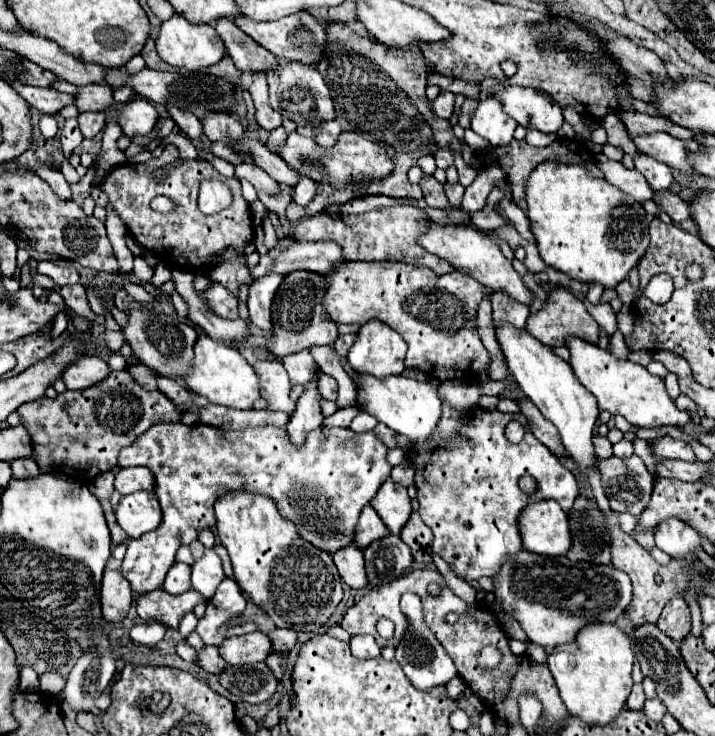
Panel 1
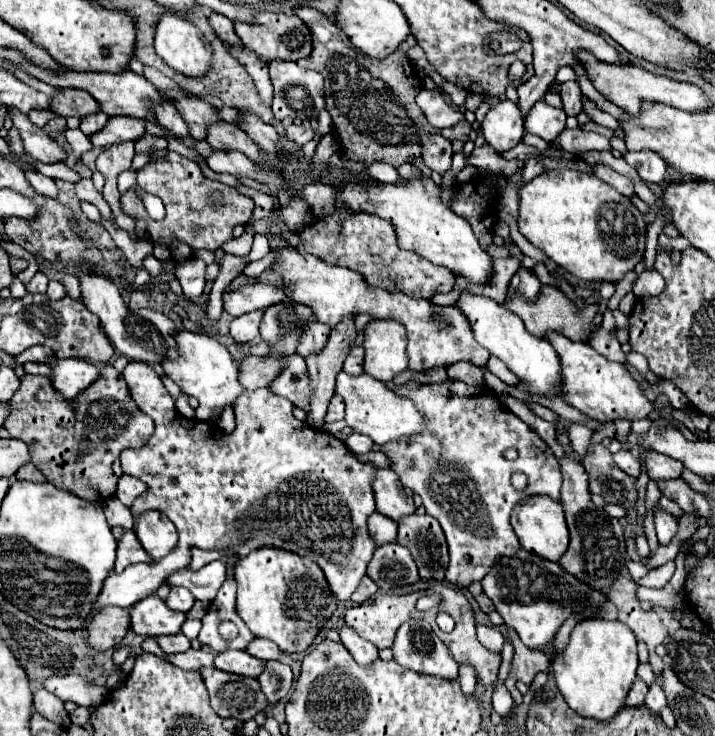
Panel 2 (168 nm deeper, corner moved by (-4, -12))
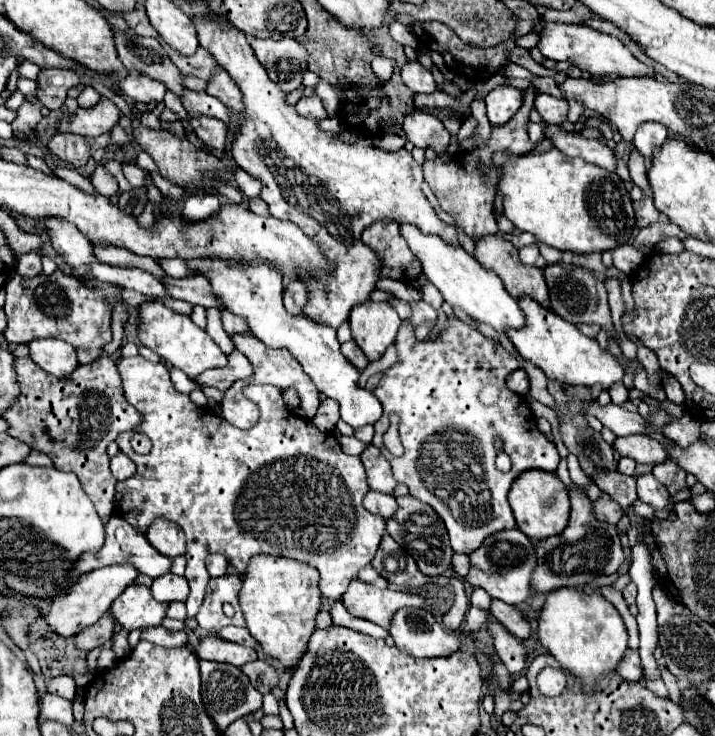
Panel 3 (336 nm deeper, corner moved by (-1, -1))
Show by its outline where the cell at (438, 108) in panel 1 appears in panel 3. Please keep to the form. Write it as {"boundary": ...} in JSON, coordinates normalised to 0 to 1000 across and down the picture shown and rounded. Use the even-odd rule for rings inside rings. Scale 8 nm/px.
{"boundary":[[[569,83],[561,94],[561,107],[578,126],[606,126],[611,121],[603,96],[586,83]]]}

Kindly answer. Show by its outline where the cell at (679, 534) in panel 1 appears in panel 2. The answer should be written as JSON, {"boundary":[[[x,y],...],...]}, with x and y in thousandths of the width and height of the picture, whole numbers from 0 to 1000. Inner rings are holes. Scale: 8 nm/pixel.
{"boundary":[[[920,688],[915,690],[915,709],[917,709],[917,726],[920,726],[920,736],[926,742],[934,742],[937,734],[945,728],[948,723],[948,707],[934,698],[934,696],[926,696]]]}

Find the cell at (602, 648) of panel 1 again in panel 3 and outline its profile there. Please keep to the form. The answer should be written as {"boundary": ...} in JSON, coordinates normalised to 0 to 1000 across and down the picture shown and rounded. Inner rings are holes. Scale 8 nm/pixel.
{"boundary":[[[776,800],[765,808],[754,836],[751,863],[765,887],[813,923],[821,942],[832,936],[832,923],[863,906],[877,882],[877,855],[863,827],[843,808],[821,808],[807,800]]]}

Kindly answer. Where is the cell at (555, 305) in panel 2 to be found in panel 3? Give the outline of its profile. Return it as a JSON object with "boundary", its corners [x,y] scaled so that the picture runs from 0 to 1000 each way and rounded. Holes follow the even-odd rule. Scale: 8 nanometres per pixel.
{"boundary":[[[695,319],[673,322],[664,327],[664,352],[701,376],[715,404],[737,401],[745,409],[768,417],[765,387],[757,365],[731,360],[715,327],[706,327]]]}

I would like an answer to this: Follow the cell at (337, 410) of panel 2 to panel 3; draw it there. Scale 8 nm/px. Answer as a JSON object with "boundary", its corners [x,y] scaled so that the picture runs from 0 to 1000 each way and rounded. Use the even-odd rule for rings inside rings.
{"boundary":[[[466,542],[449,545],[441,567],[435,569],[435,575],[438,575],[446,586],[452,586],[452,588],[463,586],[471,572],[474,572],[474,550],[471,550],[471,545],[466,545]]]}

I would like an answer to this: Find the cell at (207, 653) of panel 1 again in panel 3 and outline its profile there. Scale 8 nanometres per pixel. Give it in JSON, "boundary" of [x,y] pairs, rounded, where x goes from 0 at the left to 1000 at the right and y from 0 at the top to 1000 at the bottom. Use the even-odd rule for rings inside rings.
{"boundary":[[[225,849],[217,855],[200,855],[197,865],[206,868],[208,874],[217,874],[225,879],[259,879],[262,876],[262,860],[259,857],[236,857]]]}

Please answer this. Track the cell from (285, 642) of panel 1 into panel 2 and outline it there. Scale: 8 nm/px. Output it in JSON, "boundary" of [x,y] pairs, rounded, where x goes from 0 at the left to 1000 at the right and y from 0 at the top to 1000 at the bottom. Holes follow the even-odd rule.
{"boundary":[[[369,867],[352,870],[352,872],[347,875],[344,886],[350,886],[352,891],[358,891],[358,894],[364,894],[364,897],[372,897],[372,899],[375,899],[375,897],[392,897],[392,891],[394,891],[392,880],[389,880],[383,872],[369,870]]]}

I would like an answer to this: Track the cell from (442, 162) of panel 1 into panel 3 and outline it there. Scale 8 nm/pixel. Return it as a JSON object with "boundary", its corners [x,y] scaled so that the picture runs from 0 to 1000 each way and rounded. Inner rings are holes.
{"boundary":[[[583,148],[564,164],[564,181],[580,200],[603,200],[608,208],[622,208],[631,186],[620,167],[592,148]]]}

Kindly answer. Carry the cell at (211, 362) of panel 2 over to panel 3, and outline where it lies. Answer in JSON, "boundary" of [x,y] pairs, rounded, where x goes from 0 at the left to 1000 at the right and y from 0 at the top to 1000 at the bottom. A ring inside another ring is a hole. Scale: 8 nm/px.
{"boundary":[[[206,409],[194,417],[192,455],[203,471],[214,474],[225,488],[236,490],[242,499],[250,499],[262,512],[276,512],[284,507],[284,501],[317,496],[317,485],[312,482],[306,469],[284,447],[278,447],[267,436],[267,431],[245,425],[225,409]]]}

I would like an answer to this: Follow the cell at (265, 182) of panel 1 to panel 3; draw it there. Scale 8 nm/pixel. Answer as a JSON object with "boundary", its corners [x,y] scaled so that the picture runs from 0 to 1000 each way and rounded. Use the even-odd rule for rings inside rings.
{"boundary":[[[264,159],[264,167],[273,178],[273,183],[301,200],[301,202],[315,202],[315,192],[317,192],[317,170],[312,170],[312,164],[301,164],[298,159]]]}

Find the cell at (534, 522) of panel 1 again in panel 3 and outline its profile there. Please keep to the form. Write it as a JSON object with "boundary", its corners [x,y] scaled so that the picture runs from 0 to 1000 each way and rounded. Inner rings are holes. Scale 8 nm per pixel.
{"boundary":[[[765,640],[729,643],[715,659],[712,683],[720,700],[723,716],[737,730],[743,730],[743,735],[757,735],[785,724],[796,708],[796,667],[776,643],[765,643]]]}

